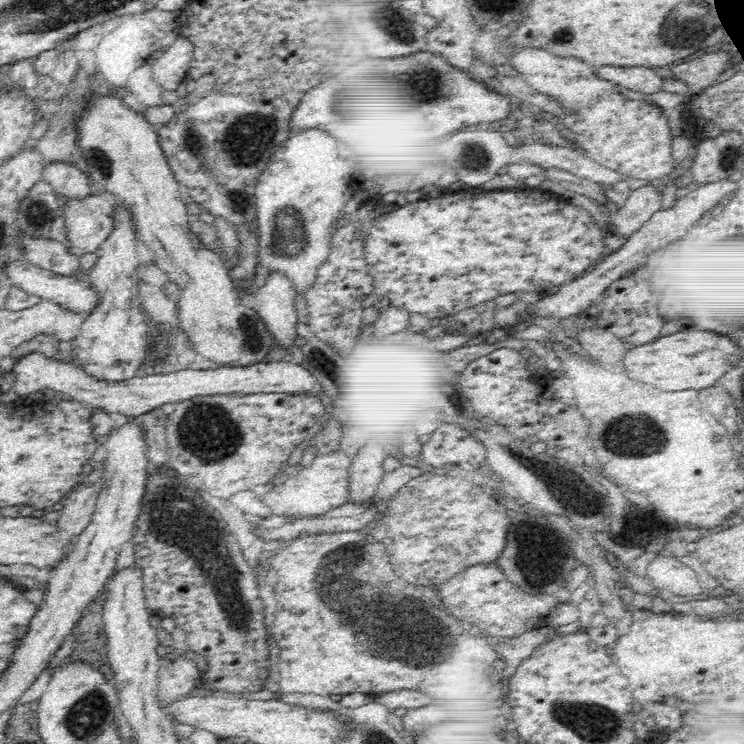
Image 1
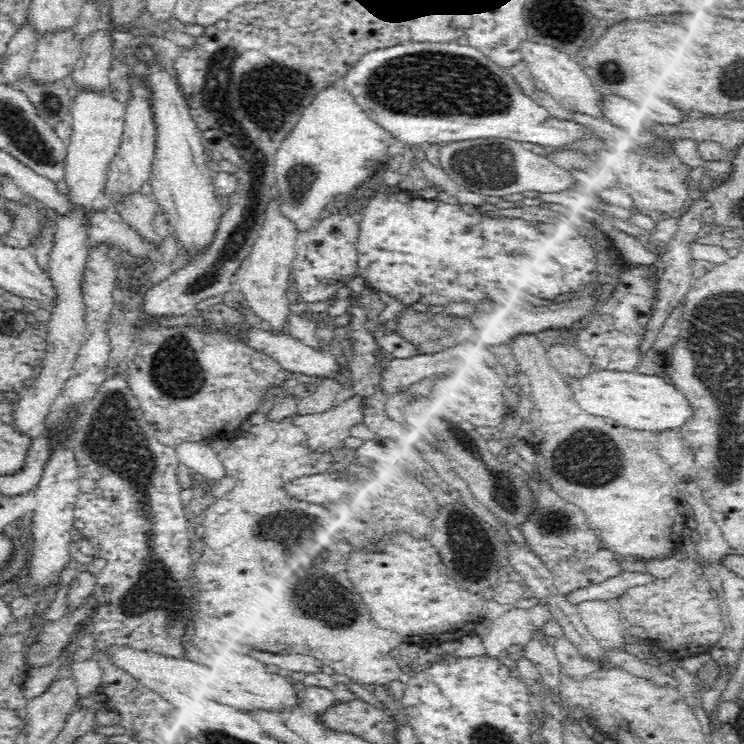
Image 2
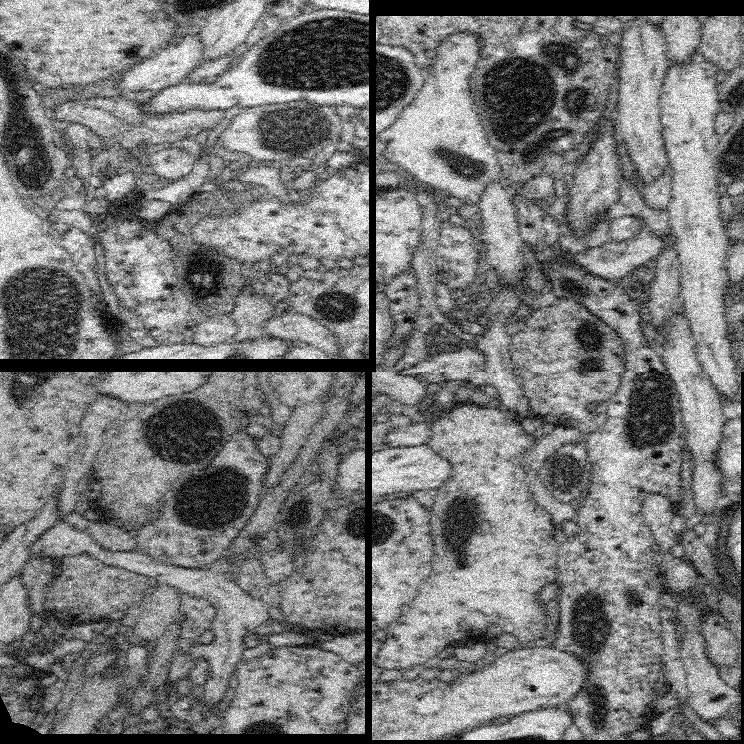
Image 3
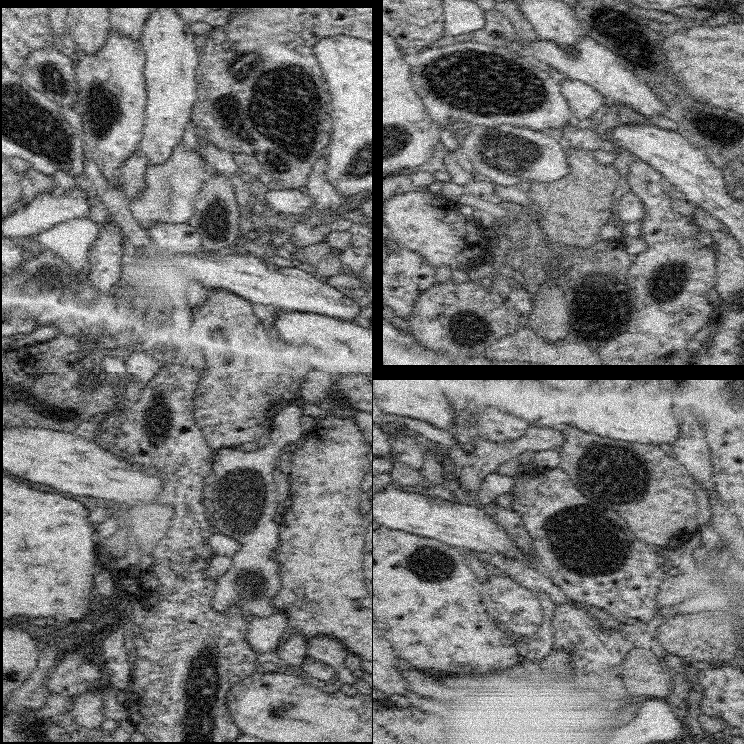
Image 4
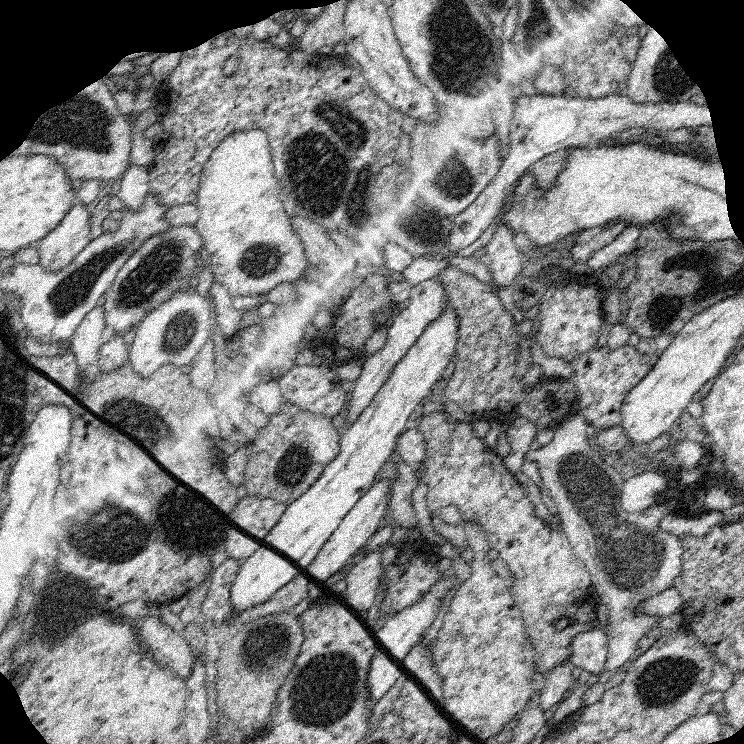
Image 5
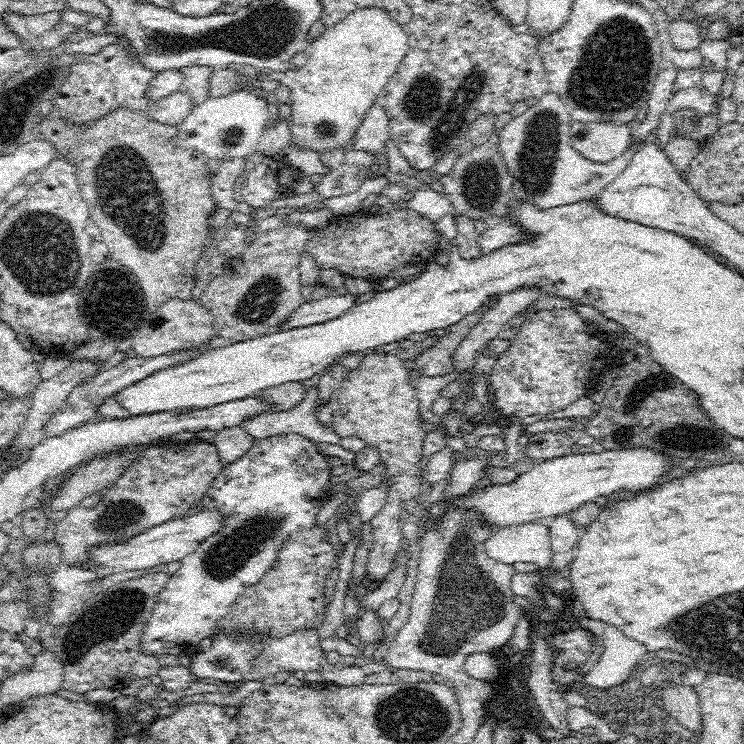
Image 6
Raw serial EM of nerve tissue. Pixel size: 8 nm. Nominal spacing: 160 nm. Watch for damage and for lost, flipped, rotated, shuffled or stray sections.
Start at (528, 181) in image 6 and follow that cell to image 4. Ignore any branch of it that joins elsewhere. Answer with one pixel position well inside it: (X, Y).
(170, 190)

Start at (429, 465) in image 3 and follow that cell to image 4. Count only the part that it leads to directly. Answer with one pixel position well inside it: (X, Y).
(466, 528)

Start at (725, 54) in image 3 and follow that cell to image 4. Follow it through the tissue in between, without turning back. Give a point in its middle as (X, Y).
(87, 24)

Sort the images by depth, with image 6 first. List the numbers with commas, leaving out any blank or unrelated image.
6, 5, 4, 3, 2, 1

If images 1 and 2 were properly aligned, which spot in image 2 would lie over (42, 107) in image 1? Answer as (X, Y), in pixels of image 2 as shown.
(71, 11)

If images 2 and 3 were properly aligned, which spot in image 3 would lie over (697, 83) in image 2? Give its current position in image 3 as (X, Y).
(98, 51)

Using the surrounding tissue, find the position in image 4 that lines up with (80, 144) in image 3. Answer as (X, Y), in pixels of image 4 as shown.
(713, 174)

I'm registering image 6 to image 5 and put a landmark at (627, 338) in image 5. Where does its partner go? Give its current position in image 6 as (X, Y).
(600, 409)

